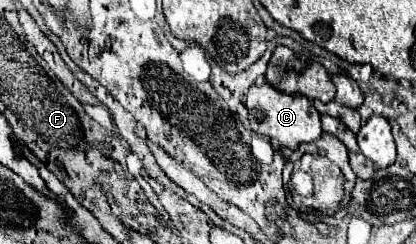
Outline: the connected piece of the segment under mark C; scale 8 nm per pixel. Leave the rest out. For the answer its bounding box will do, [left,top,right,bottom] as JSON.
[245,84,323,150]

